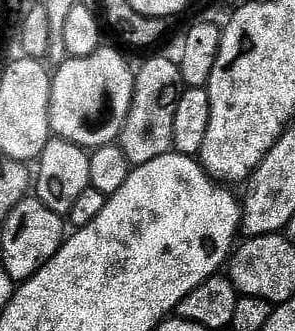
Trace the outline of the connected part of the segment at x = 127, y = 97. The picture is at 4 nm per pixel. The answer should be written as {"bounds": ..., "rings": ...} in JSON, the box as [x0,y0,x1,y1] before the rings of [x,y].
{"bounds":[51,48,135,148],"rings":[[[101,48],[93,56],[68,57],[51,79],[51,132],[84,148],[110,146],[118,139],[135,92],[135,70],[115,50]]]}

